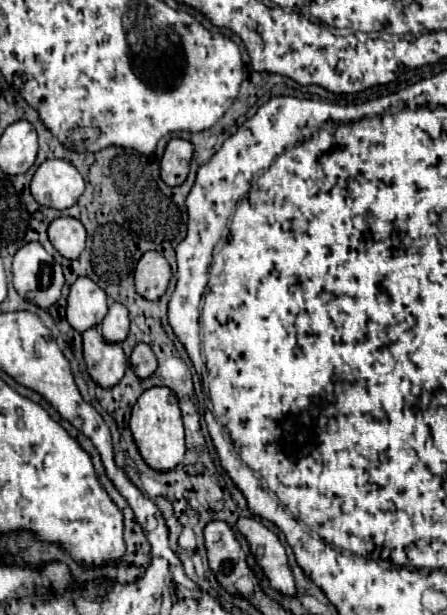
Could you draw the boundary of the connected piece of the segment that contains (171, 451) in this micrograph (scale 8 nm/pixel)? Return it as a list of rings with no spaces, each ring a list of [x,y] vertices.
[[[154,386],[148,388],[138,402],[132,408],[130,418],[130,430],[134,434],[134,442],[142,454],[142,458],[148,462],[154,470],[172,470],[176,464],[182,462],[184,456],[184,426],[182,426],[182,414],[178,406],[176,394],[166,386]]]

